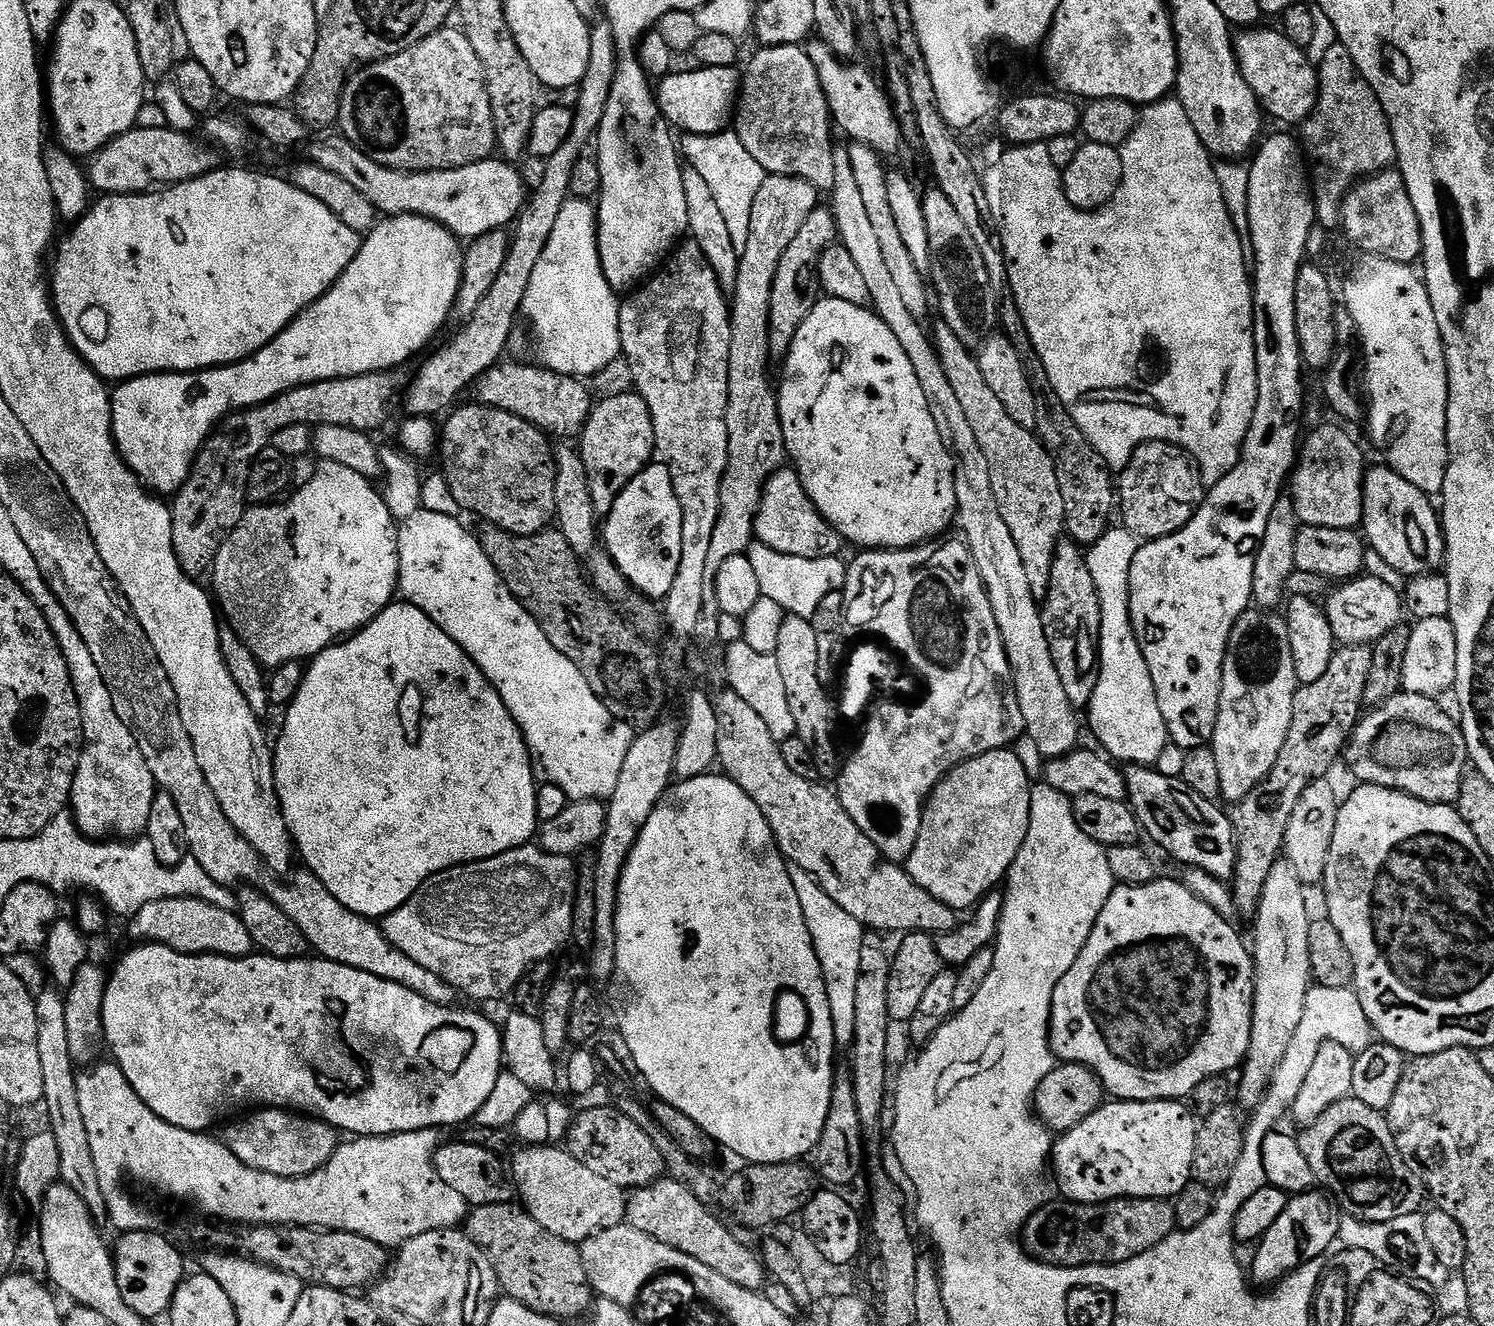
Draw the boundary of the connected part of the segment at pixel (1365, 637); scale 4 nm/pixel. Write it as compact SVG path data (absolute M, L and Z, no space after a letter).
M1367 574L1341 583L1336 589L1333 587L1327 593L1326 600L1329 624L1335 639L1344 646L1375 644L1378 638L1382 638L1382 634L1394 630L1401 623L1400 615L1404 616L1406 612L1401 593Z

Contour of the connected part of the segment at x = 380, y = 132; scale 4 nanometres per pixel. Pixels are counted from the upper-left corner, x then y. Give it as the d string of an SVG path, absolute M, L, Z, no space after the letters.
M456 26L441 28L397 56L357 67L345 79L340 94L338 128L349 142L358 146L358 150L374 158L374 162L399 172L461 168L487 160L497 151L482 62L478 62L478 54L474 54L474 46L470 46L466 34Z

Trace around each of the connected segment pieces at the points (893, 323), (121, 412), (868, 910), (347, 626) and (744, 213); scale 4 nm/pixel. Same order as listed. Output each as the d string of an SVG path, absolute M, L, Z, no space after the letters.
M833 147L832 153L834 186L830 193L830 207L836 219L838 240L846 246L846 250L850 250L854 263L858 265L866 286L870 289L871 307L876 315L890 326L890 330L894 330L894 338L902 342L902 350L906 350L918 374L918 382L922 382L922 394L926 394L926 406L934 417L934 426L938 426L938 434L942 434L942 442L952 455L956 495L955 523L958 528L960 524L964 531L961 532L962 539L970 546L970 554L974 554L974 566L978 566L978 574L994 610L994 622L998 622L998 630L1002 634L1006 658L1012 671L1012 685L1018 698L1018 710L1022 710L1024 731L1030 738L1034 738L1043 757L1064 756L1078 744L1078 712L1072 707L1070 698L1066 698L1062 678L1058 678L1058 670L1054 670L1050 642L1046 642L1046 630L1042 630L1041 605L1034 598L1034 594L1030 594L1030 581L1026 579L1026 569L1022 567L1018 545L1014 543L1014 537L1010 535L1010 529L1002 519L1002 510L998 510L998 498L994 498L994 486L990 482L990 462L986 462L986 454L982 454L982 446L978 446L978 437L975 436L958 397L950 387L946 370L942 370L942 362L936 353L929 329L927 332L923 328L925 325L916 320L914 314L910 314L910 309L903 302L902 293L896 289L870 217L866 215L866 206L854 178L854 170L850 166L847 147Z
M390 216L381 219L376 227L363 237L354 262L350 262L350 266L346 266L346 270L334 281L331 288L328 289L328 293L319 296L307 310L288 323L286 330L282 330L282 334L275 336L266 347L258 350L249 360L239 360L236 364L225 364L222 368L206 368L203 372L152 372L149 376L135 376L133 380L117 383L111 393L112 437L116 443L116 449L128 463L128 469L136 475L145 488L156 494L165 494L164 492L175 494L186 482L192 464L196 461L196 456L200 453L200 449L203 448L208 437L232 413L243 412L245 408L257 408L259 404L264 404L267 400L273 400L278 394L289 392L298 386L317 384L334 378L361 376L371 372L391 372L399 369L402 366L400 364L410 359L411 356L418 355L443 330L448 315L450 317L453 315L456 306L456 295L464 277L464 254L465 249L458 237L449 228L434 222L430 218L425 216Z
M723 691L715 693L712 701L714 718L718 720L716 758L719 767L724 767L721 768L723 775L742 786L742 790L746 790L746 794L754 798L754 806L762 810L772 836L780 847L781 856L789 864L802 866L802 870L815 878L818 886L822 886L822 890L826 890L826 894L830 894L830 898L834 898L834 902L838 902L838 906L842 906L842 910L846 910L850 918L854 918L873 933L896 932L900 924L922 926L923 931L929 934L947 934L954 931L958 927L957 909L938 902L938 898L922 890L922 886L918 886L918 882L914 882L914 878L910 878L910 874L901 865L889 864L883 859L874 842L870 842L870 838L866 838L866 834L858 830L858 822L854 822L854 818L846 814L839 795L833 789L831 792L828 789L831 787L819 779L807 780L794 774L794 770L790 770L790 766L786 766L785 760L782 759L780 741L774 738L774 734L770 734L770 726L762 722L754 706L738 698L734 691Z
M325 460L317 463L314 478L306 486L295 489L283 502L249 507L238 522L238 526L234 526L234 530L226 538L226 542L222 542L210 569L213 588L211 591L214 593L215 603L218 605L223 619L224 616L228 619L227 627L234 634L238 634L238 638L242 642L246 642L246 646L250 646L254 658L265 669L275 670L282 667L284 663L296 660L311 661L333 642L339 641L363 628L365 624L369 624L382 609L393 603L400 582L398 521L390 514L381 489L375 488L375 486L377 485L371 479L363 477L362 474L358 474L348 466L339 465L336 461Z
M725 130L716 132L712 136L692 136L685 135L682 140L682 156L687 167L698 170L702 174L702 179L710 185L710 190L714 193L714 199L718 202L718 207L722 209L726 226L730 230L730 238L734 242L734 248L739 252L746 250L746 242L750 242L750 210L754 210L754 197L758 195L758 186L762 186L766 175L762 166L754 162L754 157L746 151L746 146L737 138L735 131Z

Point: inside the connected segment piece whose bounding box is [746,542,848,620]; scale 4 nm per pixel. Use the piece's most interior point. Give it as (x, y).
(798, 585)

